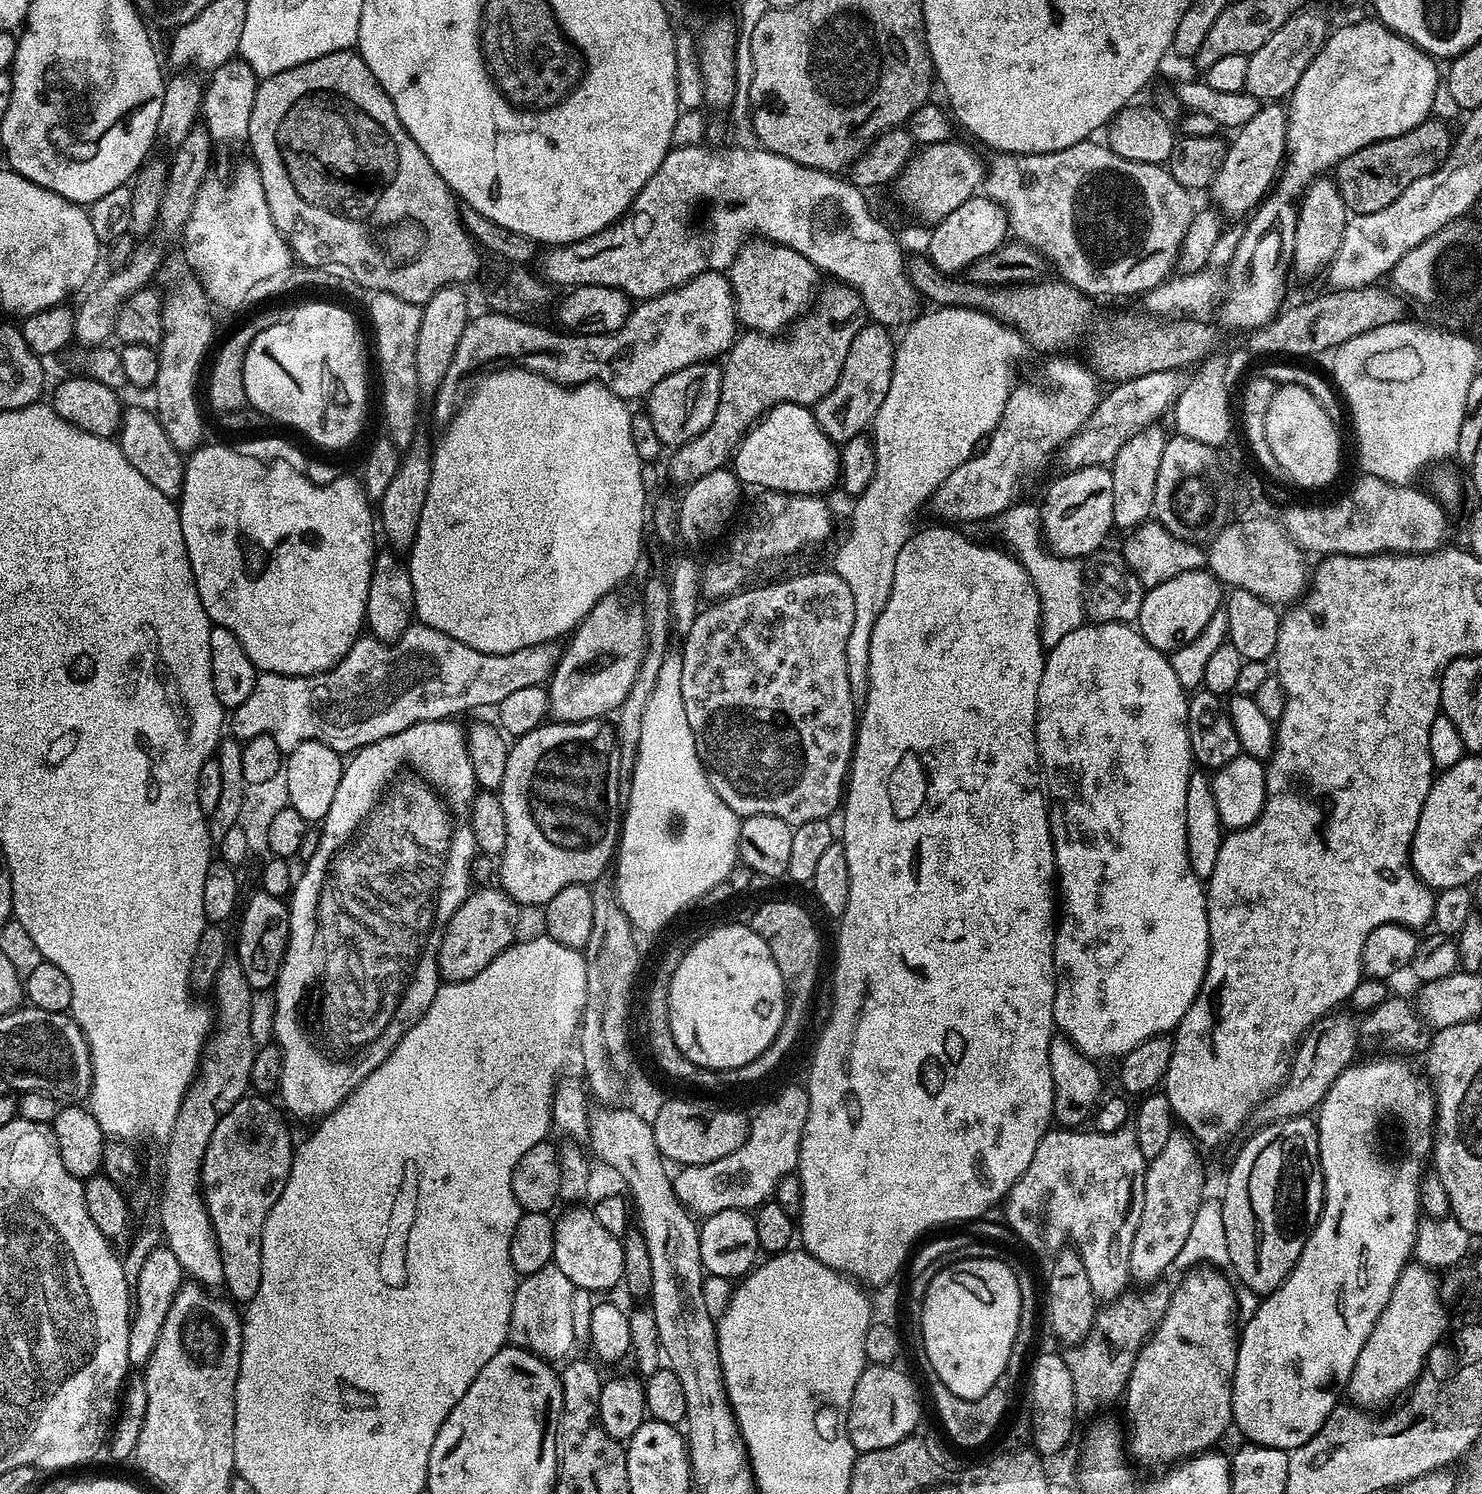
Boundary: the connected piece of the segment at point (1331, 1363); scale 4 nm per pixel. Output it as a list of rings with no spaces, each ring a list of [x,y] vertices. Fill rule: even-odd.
[[[1380,1054],[1377,1060],[1359,1060],[1349,1064],[1342,1070],[1342,1074],[1338,1074],[1338,1078],[1334,1078],[1314,1116],[1318,1138],[1316,1158],[1320,1165],[1320,1177],[1324,1179],[1324,1205],[1320,1216],[1312,1225],[1312,1230],[1302,1246],[1302,1254],[1290,1270],[1288,1277],[1257,1303],[1254,1314],[1249,1320],[1243,1321],[1238,1332],[1236,1369],[1232,1375],[1232,1424],[1244,1435],[1245,1441],[1254,1444],[1291,1450],[1302,1446],[1310,1438],[1314,1438],[1314,1434],[1318,1434],[1328,1415],[1338,1407],[1339,1400],[1336,1399],[1347,1389],[1354,1362],[1358,1360],[1358,1354],[1362,1352],[1362,1346],[1366,1344],[1366,1338],[1370,1336],[1370,1330],[1374,1330],[1386,1302],[1390,1302],[1390,1294],[1398,1282],[1400,1271],[1413,1259],[1416,1229],[1422,1221],[1419,1194],[1422,1177],[1420,1175],[1424,1172],[1424,1163],[1426,1165],[1429,1163],[1432,1154],[1436,1126],[1436,1094],[1432,1091],[1431,1083],[1421,1073],[1420,1077],[1404,1061],[1407,1059],[1399,1055]]]

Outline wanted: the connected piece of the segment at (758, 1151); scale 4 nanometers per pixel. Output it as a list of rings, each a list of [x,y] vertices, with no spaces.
[[[786,1086],[770,1102],[766,1103],[749,1121],[747,1140],[734,1152],[715,1162],[687,1165],[673,1177],[673,1188],[679,1201],[695,1215],[707,1217],[722,1210],[754,1210],[765,1203],[776,1190],[777,1182],[797,1169],[801,1136],[809,1116],[809,1096],[803,1086]]]

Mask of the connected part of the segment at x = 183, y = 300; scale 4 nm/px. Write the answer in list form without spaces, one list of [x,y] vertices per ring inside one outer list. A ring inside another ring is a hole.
[[[199,279],[176,280],[169,286],[168,293],[163,293],[160,313],[164,334],[158,345],[160,369],[154,385],[154,411],[162,422],[162,430],[166,430],[166,438],[170,438],[170,442],[182,454],[199,448],[205,439],[204,420],[200,417],[200,404],[196,401],[196,375],[212,344],[211,311],[209,298]]]

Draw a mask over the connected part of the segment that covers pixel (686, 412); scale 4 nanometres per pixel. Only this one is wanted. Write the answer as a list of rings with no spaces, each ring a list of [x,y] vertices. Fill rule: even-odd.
[[[705,362],[702,364],[691,364],[682,370],[674,370],[646,397],[646,414],[650,422],[654,422],[654,430],[658,434],[661,445],[675,450],[681,444],[690,442],[714,422],[718,410],[718,398],[722,390],[721,365],[716,362]]]

